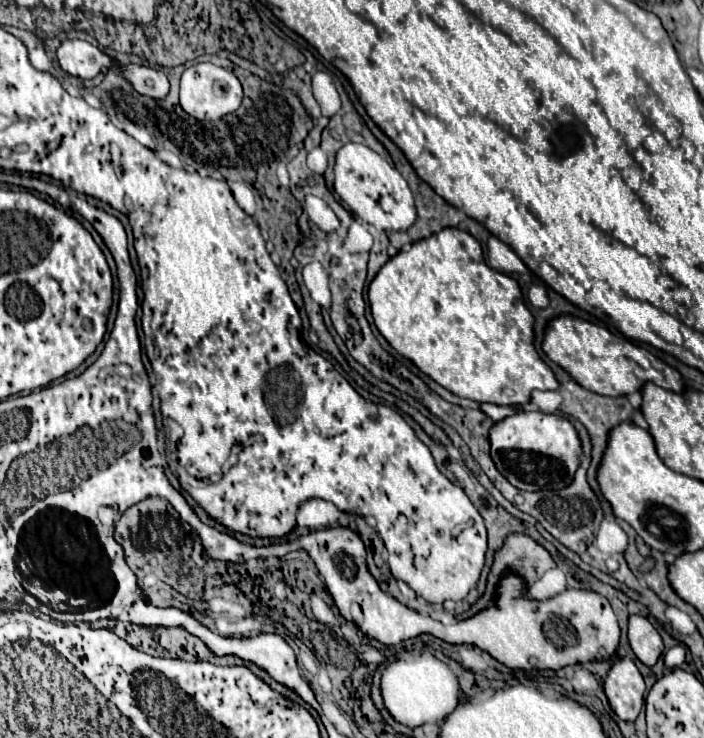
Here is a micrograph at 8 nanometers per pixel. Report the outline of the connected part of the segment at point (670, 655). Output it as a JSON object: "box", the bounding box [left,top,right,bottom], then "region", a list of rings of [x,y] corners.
{"box":[665,644,685,668],"region":[[[681,644],[673,646],[671,650],[667,650],[665,654],[665,668],[677,668],[685,662],[685,648]]]}

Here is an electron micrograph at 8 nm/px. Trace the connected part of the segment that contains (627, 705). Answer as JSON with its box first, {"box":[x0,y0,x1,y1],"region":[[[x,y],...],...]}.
{"box":[603,658,645,722],"region":[[[619,658],[611,666],[611,670],[607,672],[607,678],[603,682],[603,690],[609,698],[613,712],[621,720],[633,722],[637,718],[637,714],[643,706],[645,682],[631,658]]]}

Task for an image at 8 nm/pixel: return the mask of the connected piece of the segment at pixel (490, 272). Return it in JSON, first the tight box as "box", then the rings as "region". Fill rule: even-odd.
{"box":[369,228,559,406],"region":[[[445,228],[441,232],[437,232],[435,236],[423,238],[415,244],[411,244],[409,250],[401,250],[397,256],[393,256],[375,276],[375,280],[369,284],[369,304],[371,304],[371,314],[375,320],[375,326],[379,328],[379,332],[385,336],[385,340],[405,358],[409,358],[421,372],[425,372],[427,376],[431,376],[437,384],[441,384],[443,388],[447,388],[449,392],[461,396],[461,398],[469,398],[475,402],[491,402],[491,404],[509,404],[509,406],[523,406],[531,400],[531,394],[535,390],[557,390],[559,388],[559,380],[555,378],[553,370],[541,360],[541,356],[537,354],[533,342],[535,342],[535,318],[531,314],[531,310],[525,304],[521,286],[517,284],[515,278],[497,272],[493,268],[487,266],[485,256],[483,256],[483,248],[481,244],[463,230],[457,228]]]}

